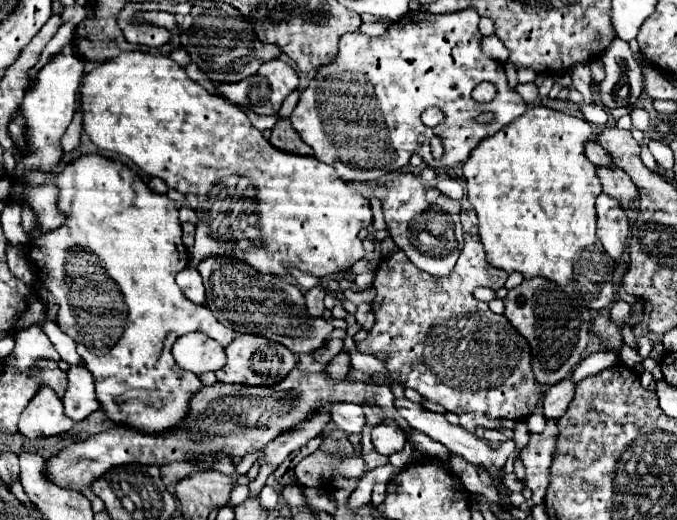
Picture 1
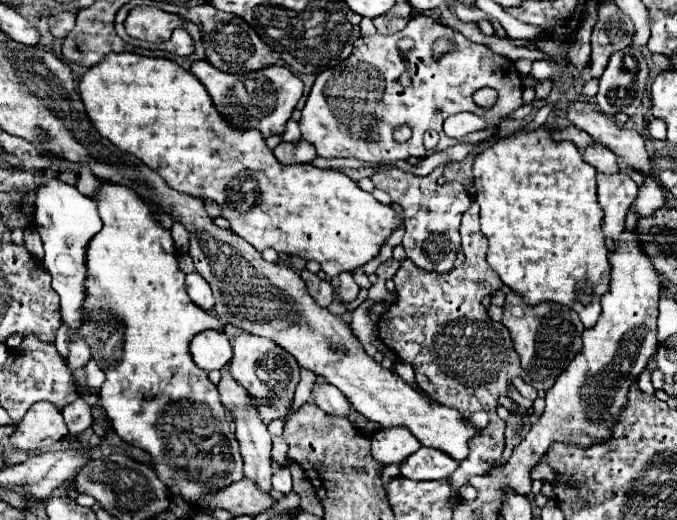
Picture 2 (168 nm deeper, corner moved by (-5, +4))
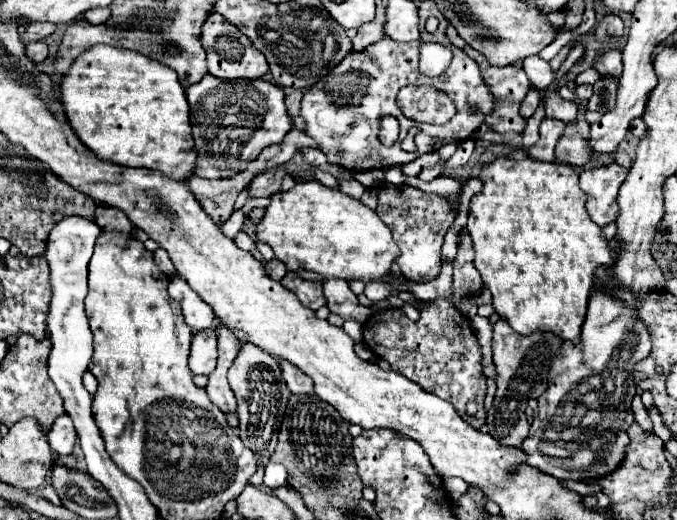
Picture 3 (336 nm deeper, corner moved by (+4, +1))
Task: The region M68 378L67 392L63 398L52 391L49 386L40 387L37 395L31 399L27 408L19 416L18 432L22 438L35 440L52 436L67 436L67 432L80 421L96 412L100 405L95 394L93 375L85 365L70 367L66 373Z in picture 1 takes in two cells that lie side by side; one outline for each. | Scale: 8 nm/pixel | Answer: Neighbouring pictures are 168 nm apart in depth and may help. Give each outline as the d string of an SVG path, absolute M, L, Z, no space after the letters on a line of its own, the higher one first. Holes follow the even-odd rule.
M84 364L70 367L66 374L68 386L62 398L65 416L79 423L100 407L96 399L93 375Z
M46 386L40 387L19 416L18 432L22 438L30 440L63 437L75 424L65 416L62 398Z

